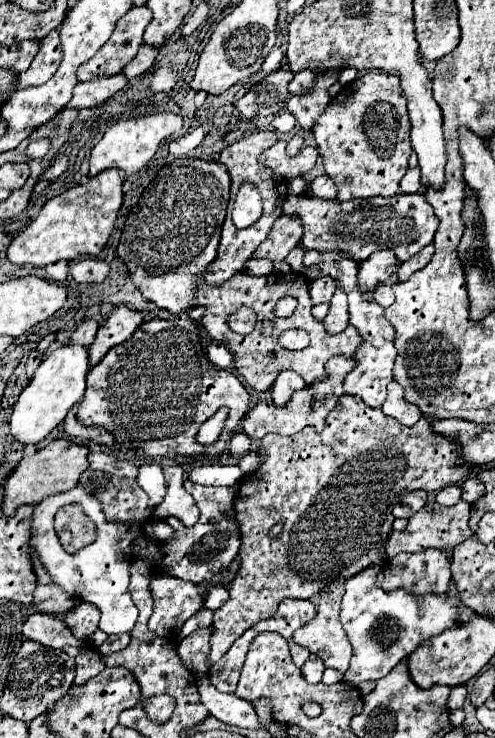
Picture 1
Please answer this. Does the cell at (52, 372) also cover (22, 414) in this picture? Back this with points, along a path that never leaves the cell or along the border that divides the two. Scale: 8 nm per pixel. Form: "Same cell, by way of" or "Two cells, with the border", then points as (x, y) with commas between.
Same cell, by way of (43, 397)

